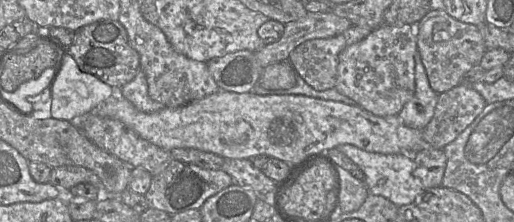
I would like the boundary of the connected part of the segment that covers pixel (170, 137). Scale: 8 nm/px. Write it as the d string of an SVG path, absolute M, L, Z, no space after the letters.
M117 90L116 93L113 91L112 95L95 107L91 113L116 119L141 138L167 151L175 148L192 148L217 154L224 159L250 159L265 155L282 160L292 168L300 167L313 157L327 154L326 151L340 144L351 144L367 152L381 154L413 155L422 149L431 148L424 141L422 130L405 126L397 115L380 117L358 105L304 95L257 95L252 91L235 93L220 90L178 108L165 107L153 113L145 113L125 99L121 90Z

